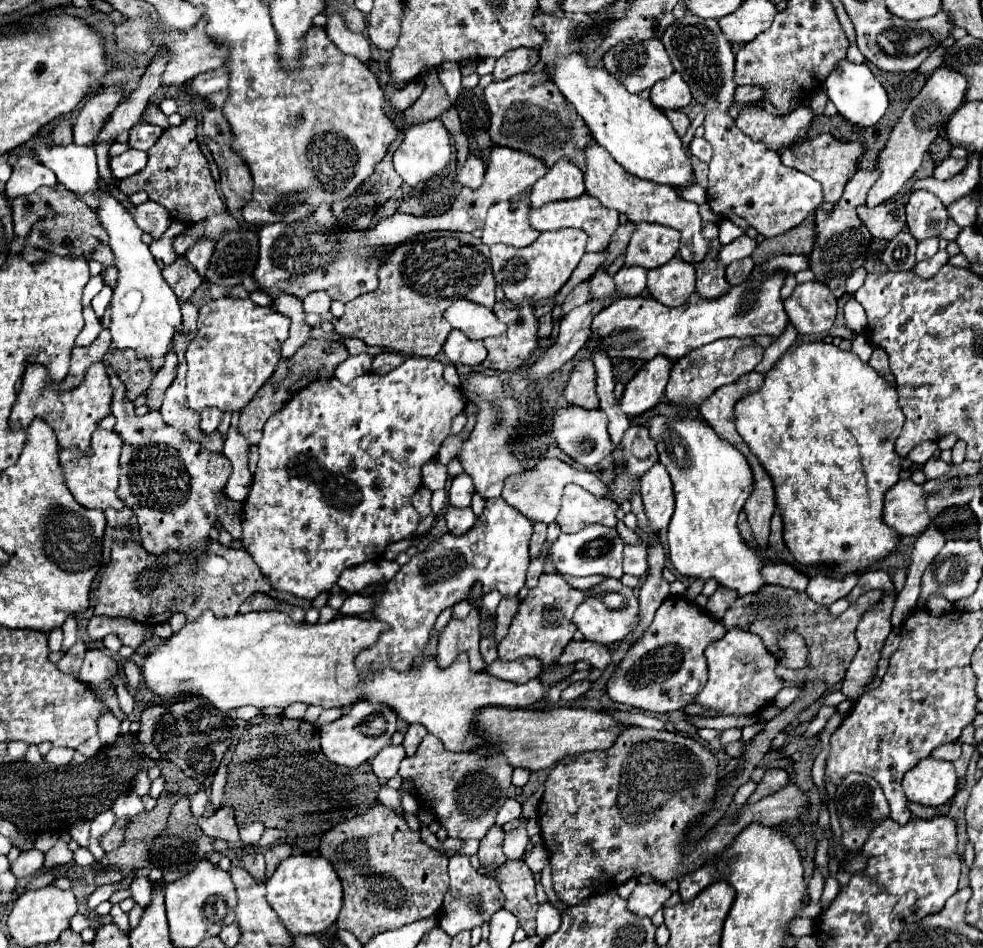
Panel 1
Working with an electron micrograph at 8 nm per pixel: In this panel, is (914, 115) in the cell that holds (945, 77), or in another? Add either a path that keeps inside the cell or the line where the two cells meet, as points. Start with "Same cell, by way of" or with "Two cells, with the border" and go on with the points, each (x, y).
Same cell, by way of (928, 97)

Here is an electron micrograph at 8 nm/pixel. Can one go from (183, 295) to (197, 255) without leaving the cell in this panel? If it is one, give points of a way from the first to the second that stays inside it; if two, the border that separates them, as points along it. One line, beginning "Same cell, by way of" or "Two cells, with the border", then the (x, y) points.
Two cells, with the border (185, 255), (186, 259), (190, 261), (190, 263), (196, 268), (196, 271), (198, 271), (198, 273), (203, 278)

